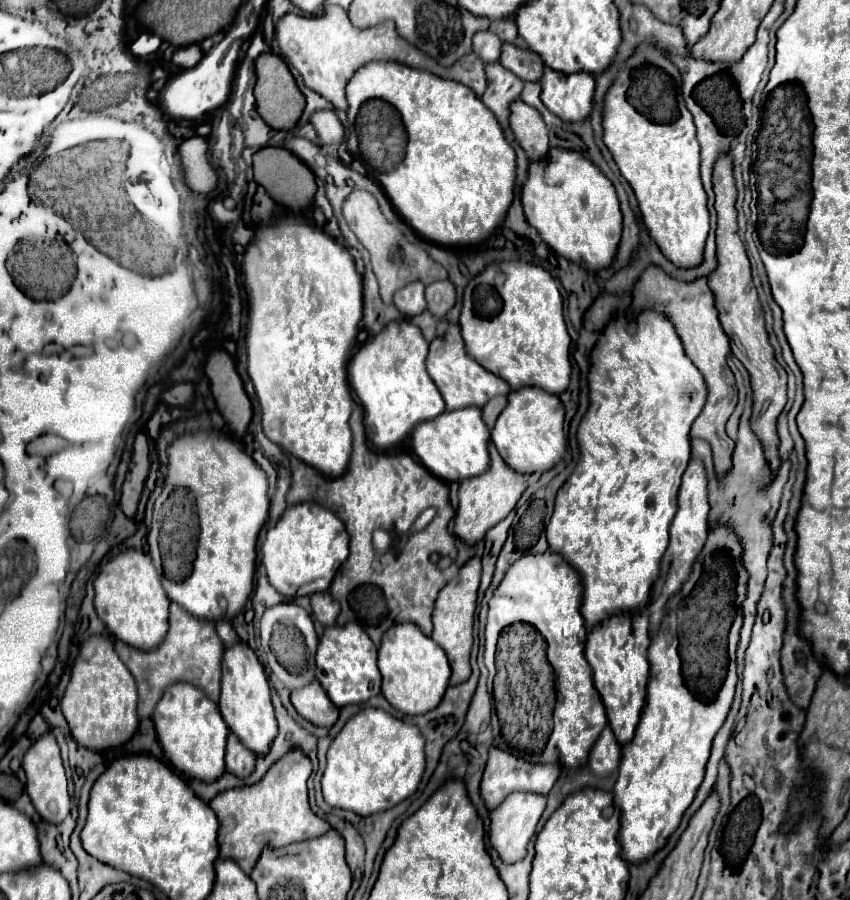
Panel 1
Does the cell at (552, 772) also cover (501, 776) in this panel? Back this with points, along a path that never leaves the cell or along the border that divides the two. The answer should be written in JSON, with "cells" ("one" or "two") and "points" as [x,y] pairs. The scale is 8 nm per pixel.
{"cells":"one","points":[[524,785]]}

